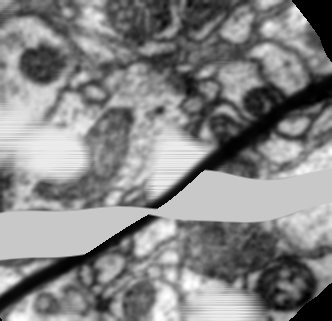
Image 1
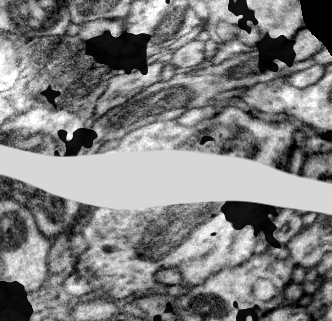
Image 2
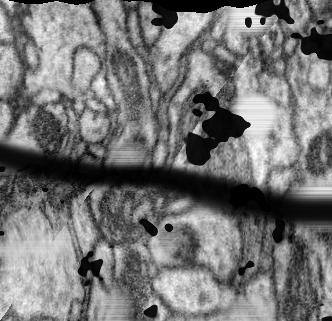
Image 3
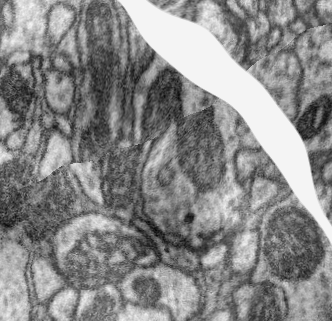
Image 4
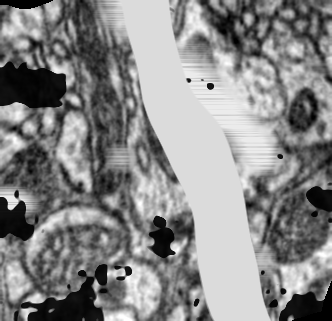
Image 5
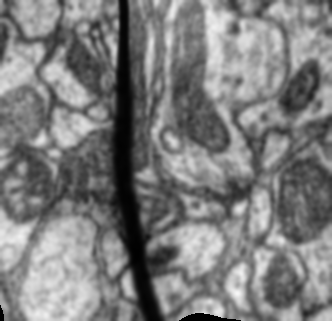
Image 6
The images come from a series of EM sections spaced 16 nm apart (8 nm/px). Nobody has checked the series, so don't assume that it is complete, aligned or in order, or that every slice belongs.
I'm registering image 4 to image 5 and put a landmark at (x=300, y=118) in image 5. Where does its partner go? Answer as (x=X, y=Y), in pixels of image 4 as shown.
(x=307, y=127)

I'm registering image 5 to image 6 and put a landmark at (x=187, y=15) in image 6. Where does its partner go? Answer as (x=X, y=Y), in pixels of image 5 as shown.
(x=196, y=48)

